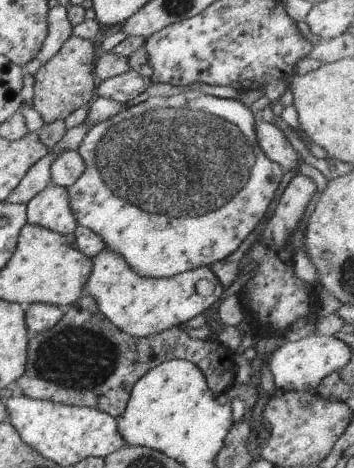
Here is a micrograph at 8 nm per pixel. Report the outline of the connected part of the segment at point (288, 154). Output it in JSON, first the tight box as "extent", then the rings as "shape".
{"extent":[255,118,299,173],"shape":[[[256,118],[255,137],[261,151],[285,171],[293,170],[298,173],[299,154],[294,151],[290,142],[283,137],[282,131]]]}

